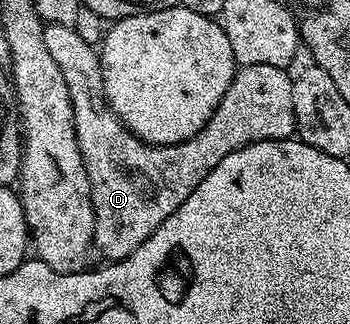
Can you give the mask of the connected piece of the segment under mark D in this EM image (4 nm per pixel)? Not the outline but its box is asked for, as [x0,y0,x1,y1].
[43,23,296,261]

